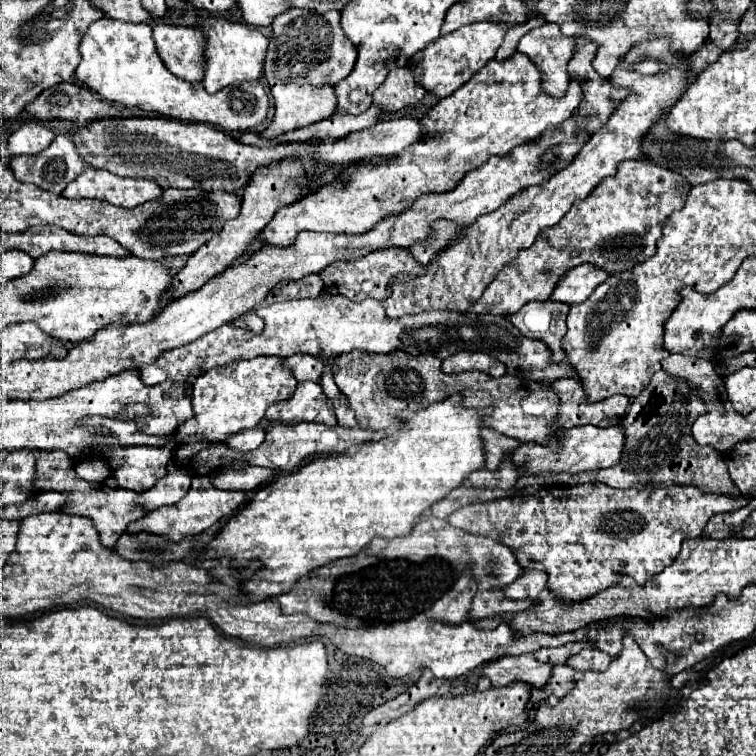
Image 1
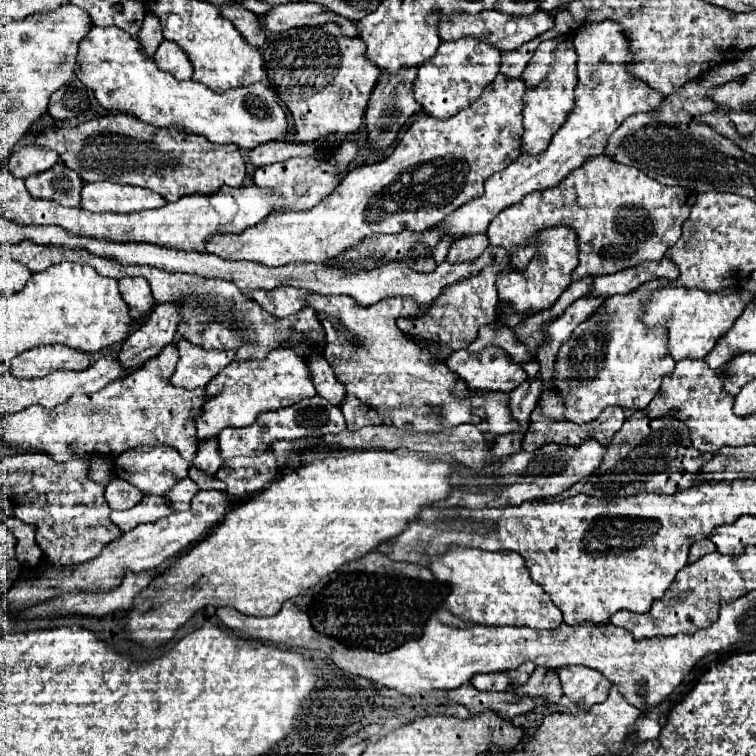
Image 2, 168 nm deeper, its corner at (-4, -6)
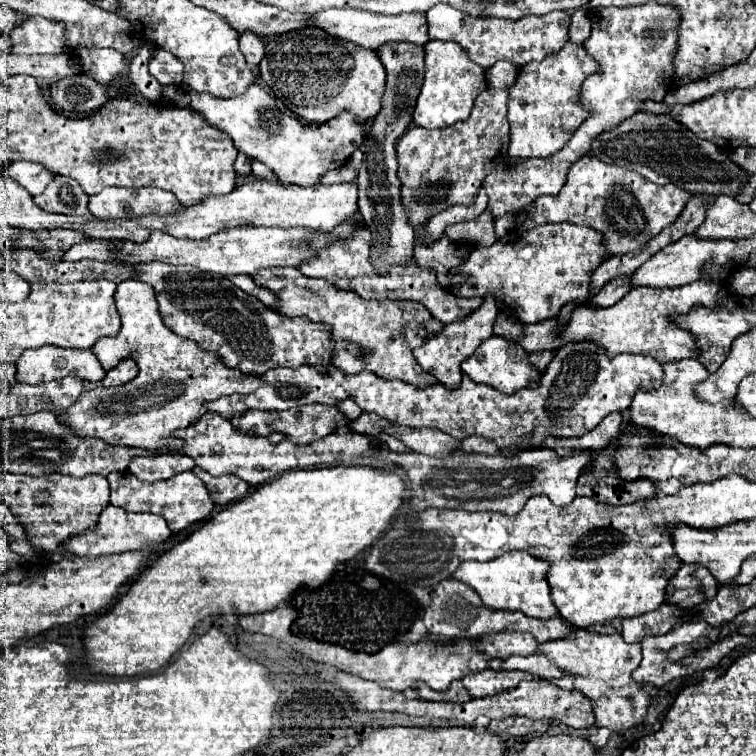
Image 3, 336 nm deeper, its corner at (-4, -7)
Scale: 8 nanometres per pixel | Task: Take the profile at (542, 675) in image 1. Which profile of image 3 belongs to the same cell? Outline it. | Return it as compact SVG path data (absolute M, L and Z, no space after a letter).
M487 668L483 672L465 676L461 682L473 698L485 698L485 696L495 696L495 694L509 692L511 688L517 688L519 682L531 680L531 678L533 678L531 674L517 672L517 670L515 672L507 672L507 670L495 672L495 670Z

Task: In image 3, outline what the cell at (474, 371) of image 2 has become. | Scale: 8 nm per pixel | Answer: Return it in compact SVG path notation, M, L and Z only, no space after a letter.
M501 336L487 338L477 348L477 352L469 360L465 360L461 364L461 368L463 368L463 374L467 374L469 378L473 378L477 384L493 386L495 390L499 390L503 394L515 394L517 390L537 386L539 380L541 380L541 370L529 362L527 352L517 342L505 340Z

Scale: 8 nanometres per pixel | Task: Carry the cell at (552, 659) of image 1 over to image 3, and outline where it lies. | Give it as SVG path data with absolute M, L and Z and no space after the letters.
M513 718L513 720L493 720L489 722L487 730L501 734L501 736L527 736L531 732L545 734L549 728L547 720L525 720L525 718Z

